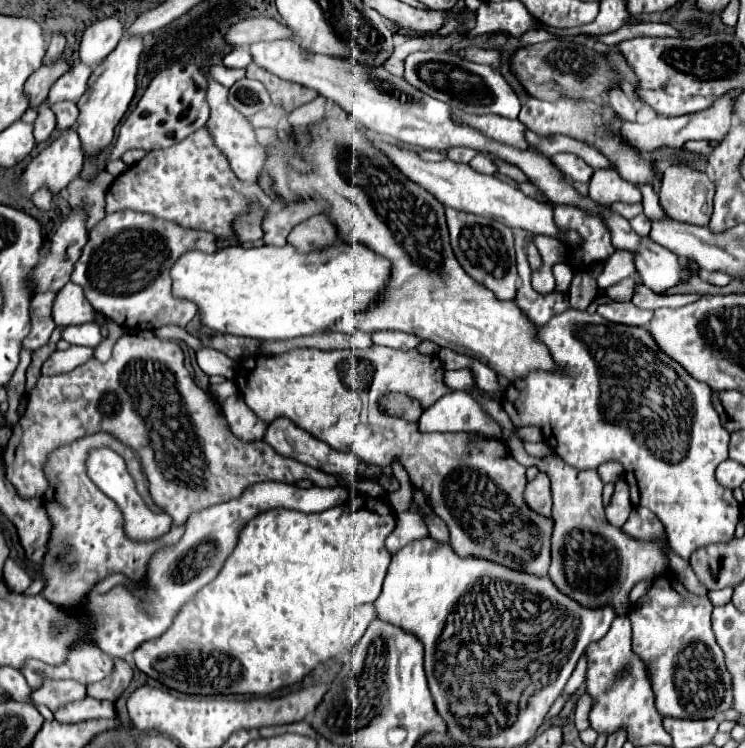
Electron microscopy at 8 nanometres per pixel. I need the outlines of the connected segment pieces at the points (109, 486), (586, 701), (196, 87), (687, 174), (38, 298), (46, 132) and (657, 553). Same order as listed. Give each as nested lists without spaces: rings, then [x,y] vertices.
[[[95,448],[95,450],[89,452],[87,476],[91,478],[93,484],[99,486],[99,490],[103,494],[107,494],[119,506],[123,516],[125,516],[123,527],[129,538],[133,538],[133,540],[153,540],[153,538],[157,538],[157,536],[161,536],[161,534],[170,530],[172,518],[165,512],[156,514],[153,510],[149,510],[143,496],[139,496],[137,484],[135,484],[133,476],[127,472],[125,462],[111,448]]]
[[[583,694],[583,696],[579,698],[577,706],[575,706],[575,726],[577,726],[579,732],[583,732],[583,730],[587,730],[587,728],[591,726],[589,720],[587,720],[587,716],[589,716],[589,712],[591,712],[591,704],[595,704],[595,700],[591,700],[591,696]]]
[[[173,64],[165,72],[159,72],[151,80],[149,88],[145,90],[145,94],[139,100],[139,104],[135,106],[135,110],[121,124],[117,142],[115,142],[107,162],[119,160],[123,156],[123,152],[127,152],[131,148],[143,148],[143,150],[167,148],[167,146],[183,140],[191,132],[203,128],[207,124],[207,116],[209,116],[209,104],[205,100],[205,94],[207,94],[207,78],[195,64],[187,64],[187,66]]]
[[[671,164],[663,172],[663,186],[659,190],[659,198],[661,198],[665,214],[673,220],[695,224],[695,226],[705,226],[713,212],[713,194],[715,194],[715,184],[707,178],[705,172],[693,170],[691,166],[685,166],[685,164]]]
[[[55,292],[35,294],[31,298],[31,332],[23,340],[23,348],[35,352],[49,342],[49,336],[55,330],[55,322],[51,318],[53,298],[55,298]]]
[[[43,104],[43,108],[39,110],[39,116],[37,116],[37,120],[35,120],[33,126],[35,126],[33,136],[35,136],[37,142],[49,140],[49,136],[55,130],[55,114],[51,112],[51,108],[47,108],[47,104]]]
[[[475,390],[469,392],[473,400],[479,402],[483,412],[493,418],[501,428],[501,440],[505,442],[511,456],[523,466],[539,466],[541,472],[551,478],[553,492],[553,540],[551,540],[551,568],[549,576],[553,584],[573,600],[587,604],[589,608],[599,608],[603,604],[615,604],[617,614],[627,612],[627,594],[639,580],[653,580],[663,572],[669,572],[667,556],[667,538],[659,540],[635,540],[627,536],[621,528],[615,528],[607,522],[603,512],[603,482],[597,470],[577,470],[565,464],[559,456],[551,454],[547,458],[533,458],[525,452],[523,440],[517,436],[515,424],[511,424],[503,406],[495,400],[483,398]]]

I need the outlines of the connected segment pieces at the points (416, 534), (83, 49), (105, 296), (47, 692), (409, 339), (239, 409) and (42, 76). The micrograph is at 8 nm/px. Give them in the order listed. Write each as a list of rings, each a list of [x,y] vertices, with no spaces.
[[[401,512],[395,516],[395,528],[391,532],[391,536],[387,536],[385,540],[385,548],[395,554],[401,546],[405,546],[405,542],[415,540],[415,538],[423,538],[427,536],[427,526],[421,520],[419,514],[413,512]]]
[[[103,18],[91,24],[81,38],[81,46],[79,46],[81,62],[87,64],[89,68],[97,66],[101,60],[105,60],[111,54],[111,50],[115,50],[121,32],[123,26],[115,18]]]
[[[133,210],[113,212],[91,228],[89,242],[81,250],[81,256],[71,274],[71,282],[83,288],[85,298],[97,312],[101,312],[103,316],[111,318],[113,322],[129,330],[157,330],[167,324],[187,326],[187,322],[197,314],[197,304],[191,304],[189,300],[179,300],[173,296],[169,270],[175,264],[175,260],[179,260],[179,256],[191,250],[215,254],[217,238],[211,236],[209,232],[193,232],[193,230],[177,228],[177,224],[171,224],[167,220],[157,220],[149,214],[141,214]]]
[[[47,680],[43,684],[43,688],[35,690],[33,694],[35,696],[31,696],[31,698],[35,704],[45,704],[47,708],[51,708],[55,712],[71,702],[83,700],[87,696],[87,690],[83,684],[79,684],[75,680]]]
[[[375,332],[373,344],[391,346],[391,348],[399,348],[399,350],[415,350],[421,344],[421,338],[405,334],[405,332]]]
[[[241,394],[231,396],[231,404],[223,406],[223,416],[229,422],[229,430],[243,442],[261,440],[265,434],[267,424],[261,424],[261,420],[247,408]]]
[[[59,58],[57,62],[53,64],[47,64],[47,66],[41,66],[25,84],[25,92],[29,94],[29,102],[31,106],[37,106],[43,102],[43,98],[47,96],[49,88],[53,86],[53,82],[57,78],[61,78],[67,70],[71,68],[69,62],[65,62],[63,58]]]

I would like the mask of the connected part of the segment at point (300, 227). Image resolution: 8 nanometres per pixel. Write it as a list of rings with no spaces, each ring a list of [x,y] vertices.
[[[317,214],[297,224],[287,236],[287,242],[301,252],[309,252],[333,244],[337,240],[337,234],[339,232],[335,224],[331,224],[331,218],[327,214]]]

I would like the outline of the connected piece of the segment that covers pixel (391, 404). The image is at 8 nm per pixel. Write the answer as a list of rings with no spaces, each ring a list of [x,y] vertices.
[[[383,394],[379,400],[379,406],[385,414],[389,416],[399,416],[399,418],[407,418],[411,422],[417,422],[421,416],[421,404],[419,400],[407,396],[407,394]]]

